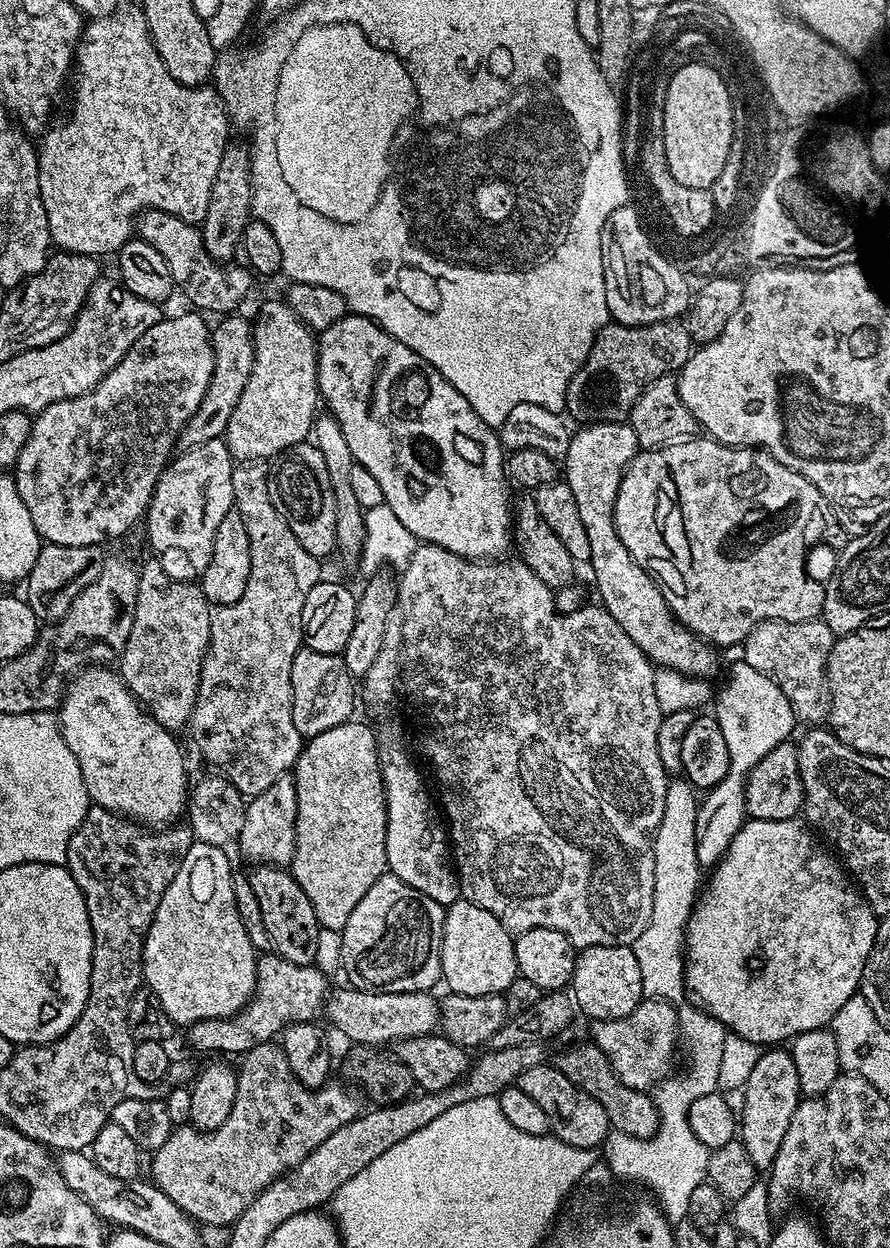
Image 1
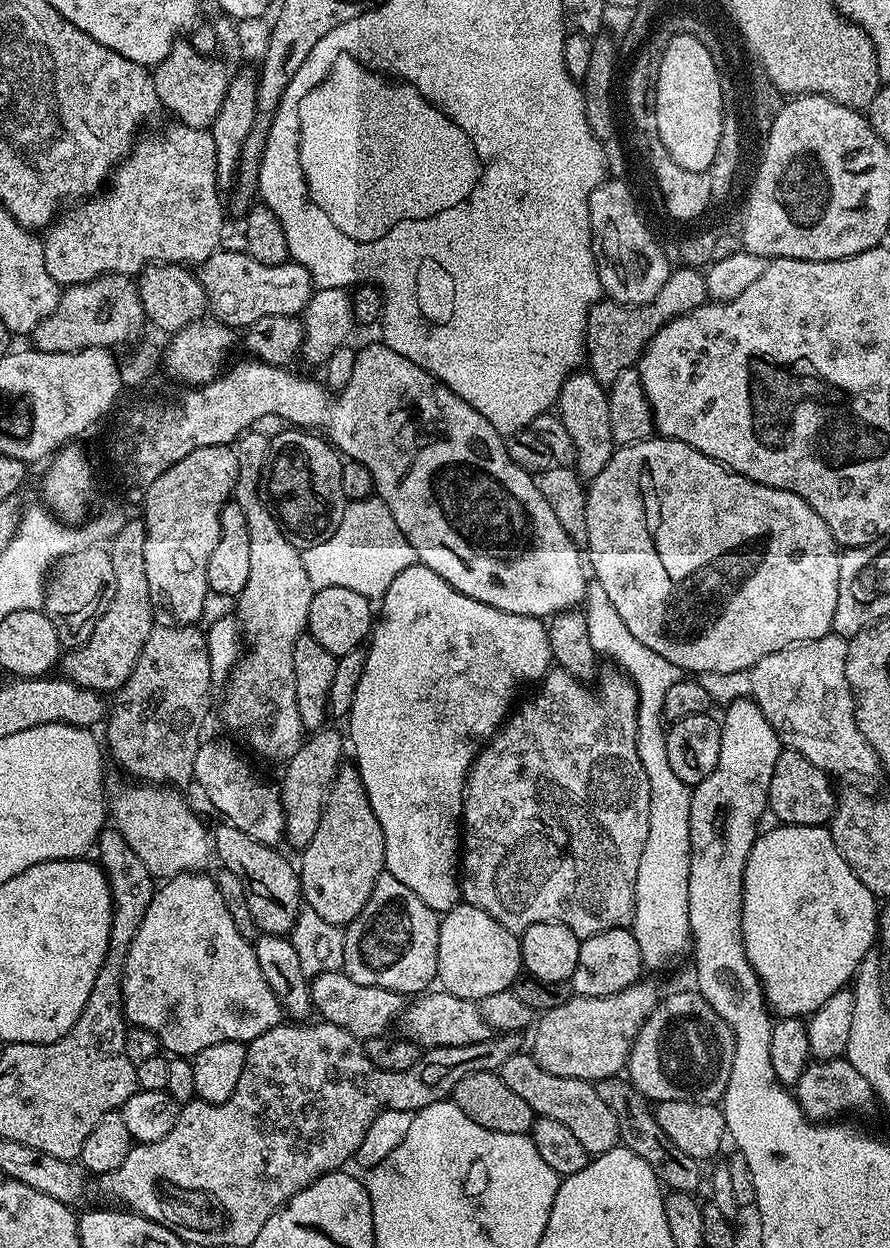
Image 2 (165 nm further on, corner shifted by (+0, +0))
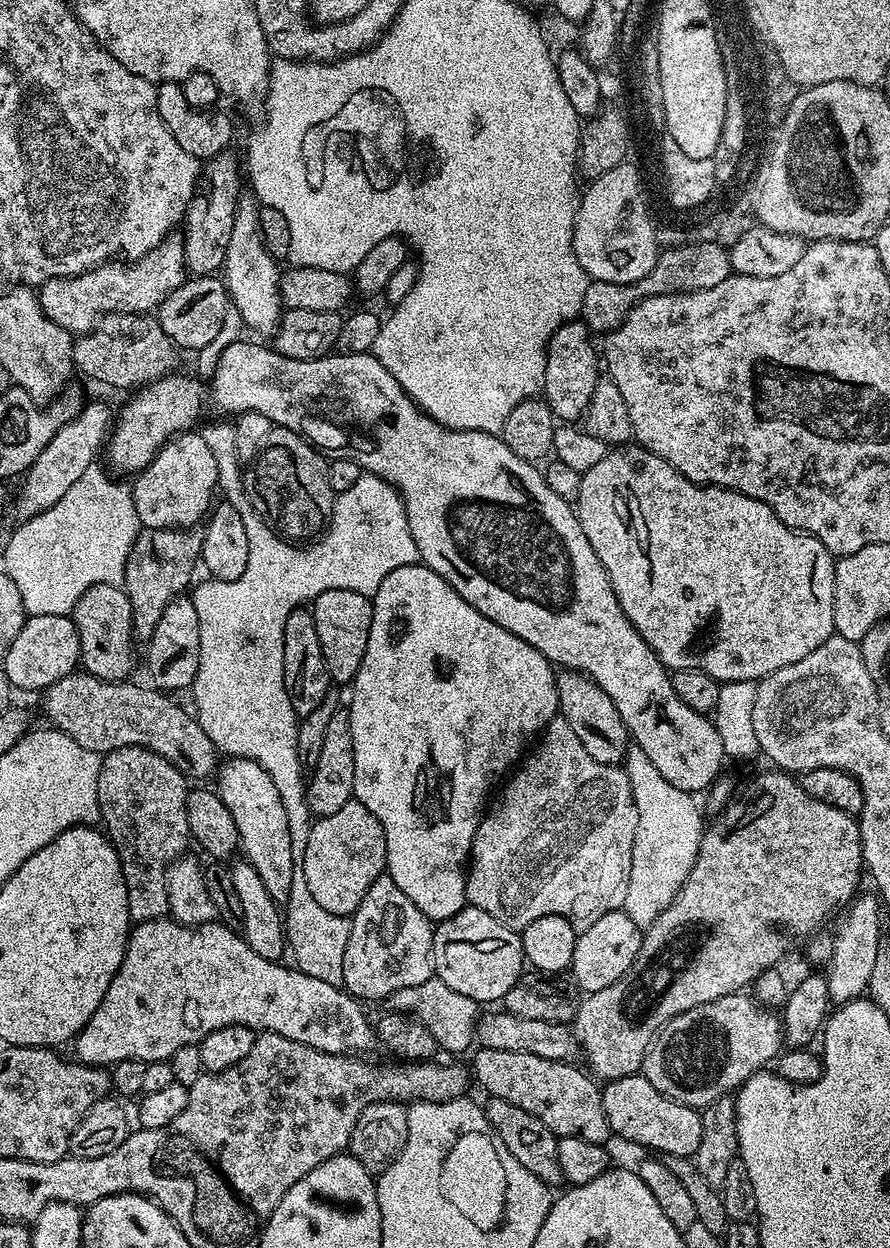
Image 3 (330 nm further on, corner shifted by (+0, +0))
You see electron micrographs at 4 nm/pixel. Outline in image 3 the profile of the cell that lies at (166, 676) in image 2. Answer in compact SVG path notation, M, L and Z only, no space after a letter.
M119 748L101 759L100 820L120 859L122 878L126 878L128 913L133 921L158 920L169 915L168 868L185 855L184 847L190 844L186 822L189 791L189 777L149 748Z

